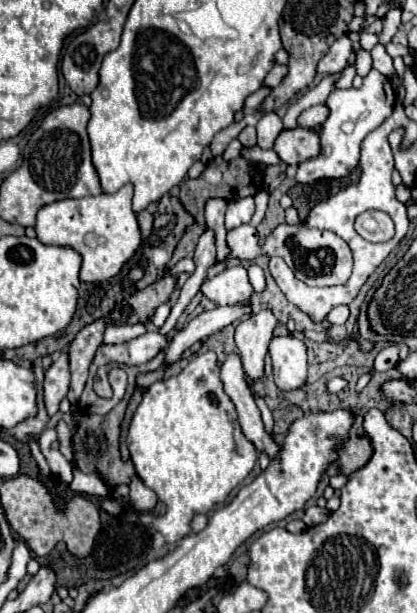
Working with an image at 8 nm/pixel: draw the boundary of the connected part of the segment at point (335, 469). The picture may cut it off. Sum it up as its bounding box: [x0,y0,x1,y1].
[327,411,371,475]

